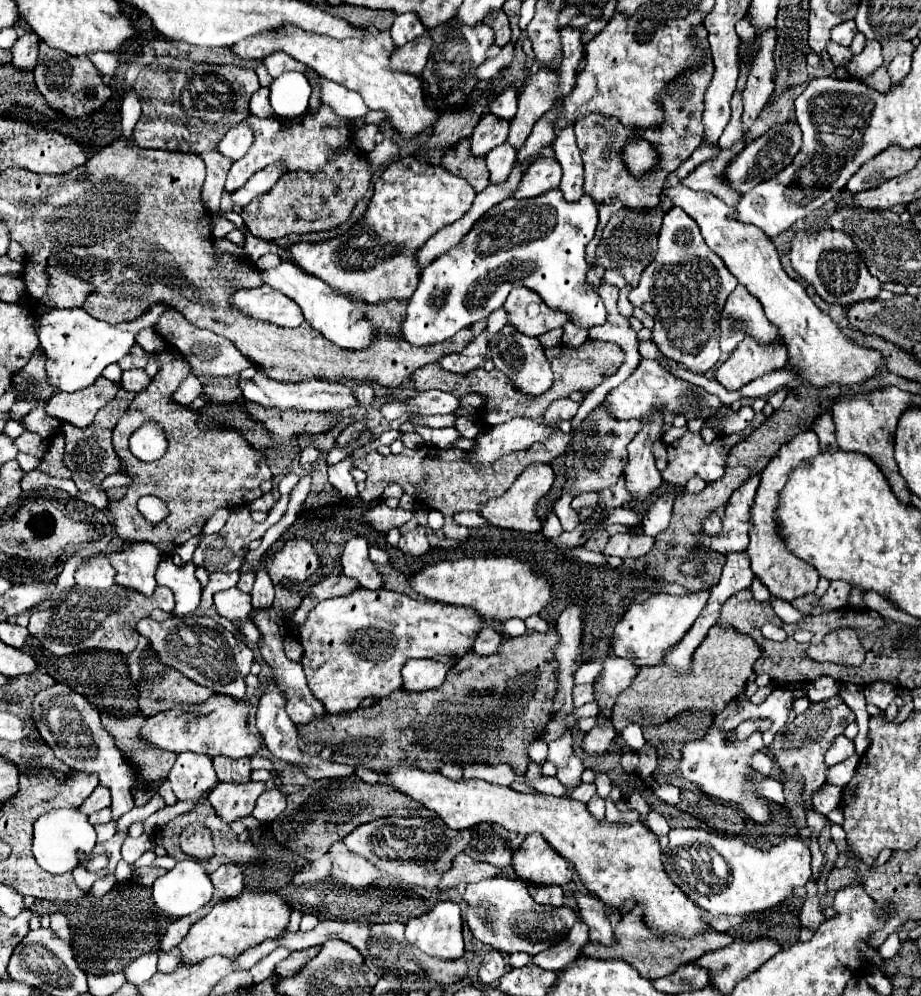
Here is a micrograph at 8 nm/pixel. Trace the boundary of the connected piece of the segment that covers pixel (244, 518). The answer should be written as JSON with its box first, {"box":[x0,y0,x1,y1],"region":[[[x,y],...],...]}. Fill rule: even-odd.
{"box":[193,496,289,574],"region":[[[281,496],[279,498],[279,504],[275,504],[275,508],[269,512],[269,518],[265,522],[261,522],[261,524],[257,524],[257,522],[251,520],[251,512],[247,508],[233,510],[231,516],[229,516],[229,520],[227,520],[227,524],[223,526],[223,530],[219,534],[211,534],[211,536],[205,536],[201,540],[201,544],[199,544],[201,554],[197,554],[197,550],[195,550],[193,564],[197,568],[199,566],[205,568],[209,574],[213,574],[213,572],[235,572],[235,570],[239,570],[241,564],[243,564],[243,560],[245,560],[245,554],[249,552],[249,544],[253,540],[261,538],[267,532],[269,526],[273,526],[275,522],[279,522],[279,518],[283,516],[283,512],[287,508],[287,500],[289,500],[289,496]]]}

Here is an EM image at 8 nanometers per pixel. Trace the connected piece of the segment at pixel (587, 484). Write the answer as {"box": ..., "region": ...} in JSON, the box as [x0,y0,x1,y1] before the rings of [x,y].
{"box":[563,406,641,496],"region":[[[601,406],[591,410],[587,418],[579,426],[575,426],[571,450],[575,454],[573,468],[577,478],[573,484],[565,482],[563,490],[571,492],[573,496],[579,496],[583,492],[601,492],[605,488],[611,488],[623,474],[623,468],[627,464],[627,444],[631,442],[633,434],[637,434],[637,430],[641,430],[639,420],[609,418],[609,414],[601,410]]]}

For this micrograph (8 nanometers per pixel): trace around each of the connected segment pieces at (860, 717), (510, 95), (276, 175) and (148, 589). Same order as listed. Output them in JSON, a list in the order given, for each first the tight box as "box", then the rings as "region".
[{"box":[839,684,869,724],"region":[[[847,684],[847,686],[841,686],[839,696],[841,696],[843,702],[845,702],[853,712],[855,712],[857,724],[867,724],[869,714],[867,714],[867,710],[865,710],[863,688],[859,688],[859,686],[855,686],[855,684]]]},{"box":[489,88,517,120],"region":[[[505,88],[491,104],[489,112],[501,120],[511,120],[517,114],[517,90]]]},{"box":[231,166,285,206],"region":[[[267,166],[265,170],[259,170],[257,174],[253,174],[253,178],[237,192],[231,194],[233,204],[239,206],[247,206],[249,200],[259,198],[261,194],[265,194],[269,188],[273,188],[273,184],[283,176],[285,172],[281,170],[281,166]]]},{"box":[109,542,161,596],"region":[[[133,542],[121,552],[109,556],[111,566],[115,568],[115,584],[133,588],[145,596],[151,596],[157,588],[155,570],[161,562],[161,552],[151,542]]]}]

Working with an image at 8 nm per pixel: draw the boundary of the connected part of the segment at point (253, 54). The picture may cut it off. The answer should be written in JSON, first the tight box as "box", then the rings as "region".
{"box":[231,26,437,138],"region":[[[285,26],[285,30],[271,30],[269,34],[255,34],[253,38],[245,38],[237,46],[231,46],[231,52],[243,60],[263,60],[273,52],[285,52],[287,56],[303,62],[305,66],[313,68],[319,76],[325,76],[349,90],[361,94],[363,102],[369,110],[383,110],[391,128],[401,134],[403,138],[415,138],[425,128],[435,124],[437,112],[425,106],[421,78],[405,72],[397,72],[389,66],[389,58],[397,48],[389,30],[379,30],[375,26],[363,26],[365,34],[361,38],[325,38],[319,34],[309,34],[297,30],[295,26]]]}

